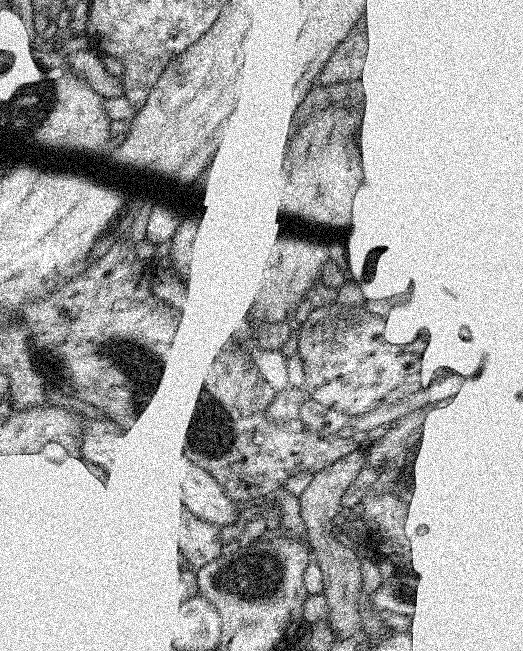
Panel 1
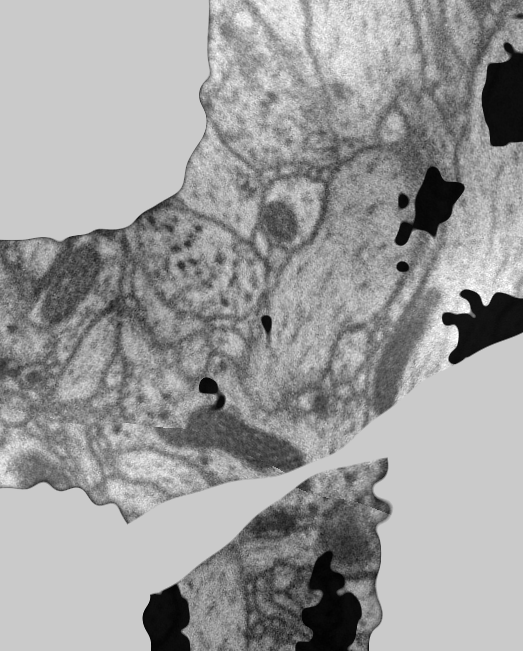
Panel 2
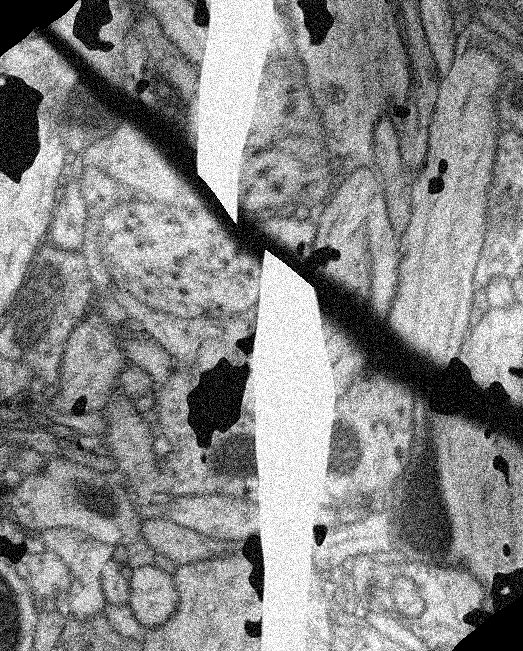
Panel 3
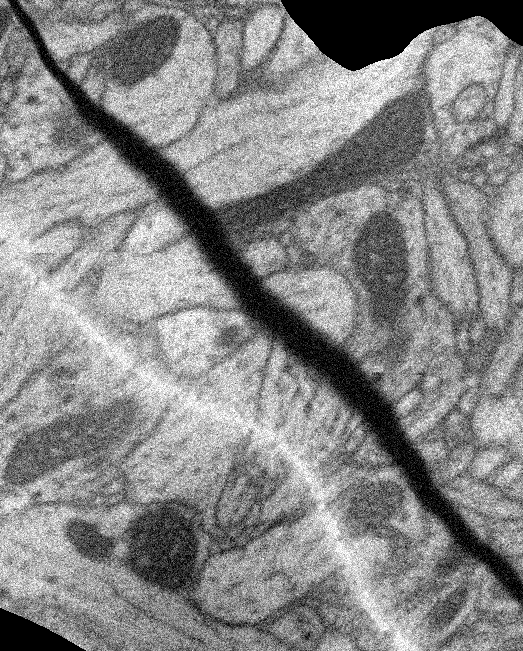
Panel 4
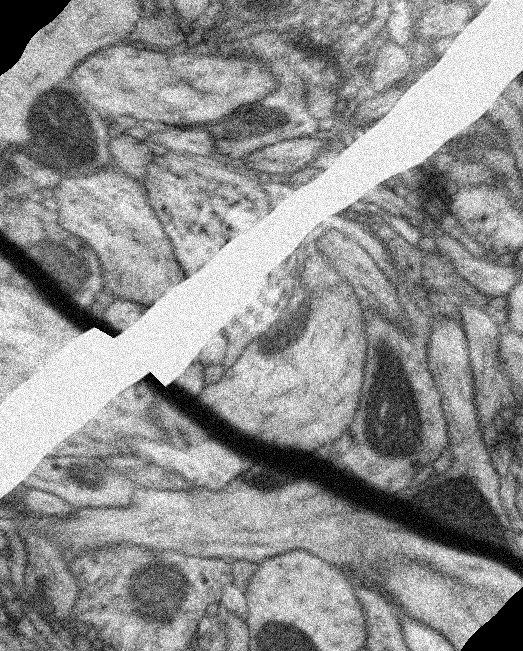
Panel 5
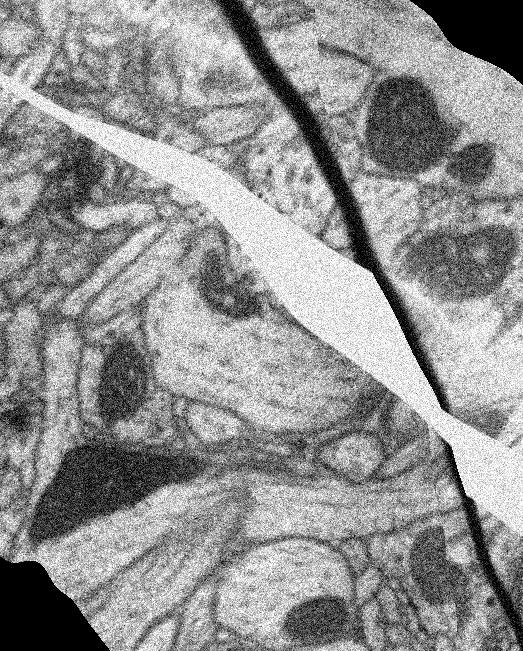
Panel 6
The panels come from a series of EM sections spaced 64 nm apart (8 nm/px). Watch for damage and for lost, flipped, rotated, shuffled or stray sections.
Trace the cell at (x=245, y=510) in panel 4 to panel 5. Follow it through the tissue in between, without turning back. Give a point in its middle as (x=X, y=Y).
(x=129, y=152)

